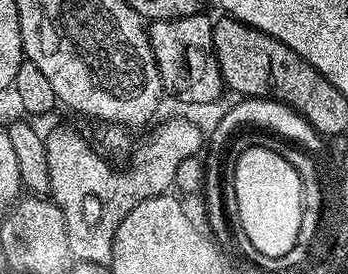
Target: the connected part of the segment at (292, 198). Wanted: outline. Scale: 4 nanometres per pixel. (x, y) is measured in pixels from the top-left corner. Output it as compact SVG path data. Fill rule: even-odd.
M248 149L241 154L238 163L234 165L234 180L236 181L236 202L240 204L240 221L244 221L244 233L264 257L284 257L298 241L303 208L303 190L300 177L292 164L271 149Z

